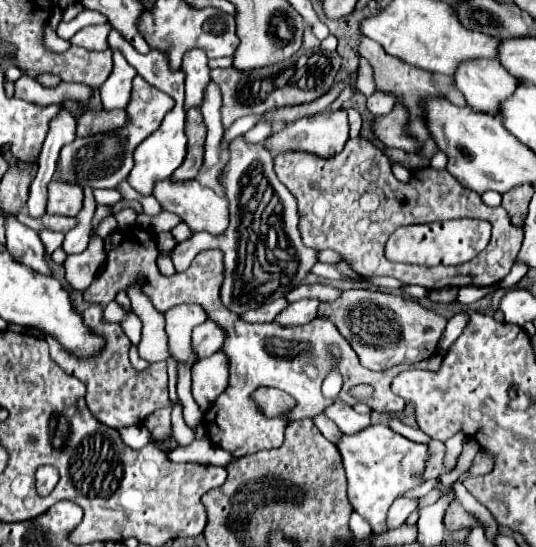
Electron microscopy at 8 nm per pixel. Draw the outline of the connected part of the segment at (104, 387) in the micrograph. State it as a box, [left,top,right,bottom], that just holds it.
[49,305,171,427]

